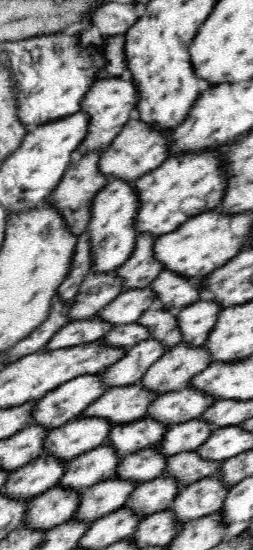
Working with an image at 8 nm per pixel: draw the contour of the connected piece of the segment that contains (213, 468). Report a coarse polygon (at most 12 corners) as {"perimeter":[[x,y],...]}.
{"perimeter":[[197,450],[170,457],[165,473],[186,486],[217,476],[221,463]]}

